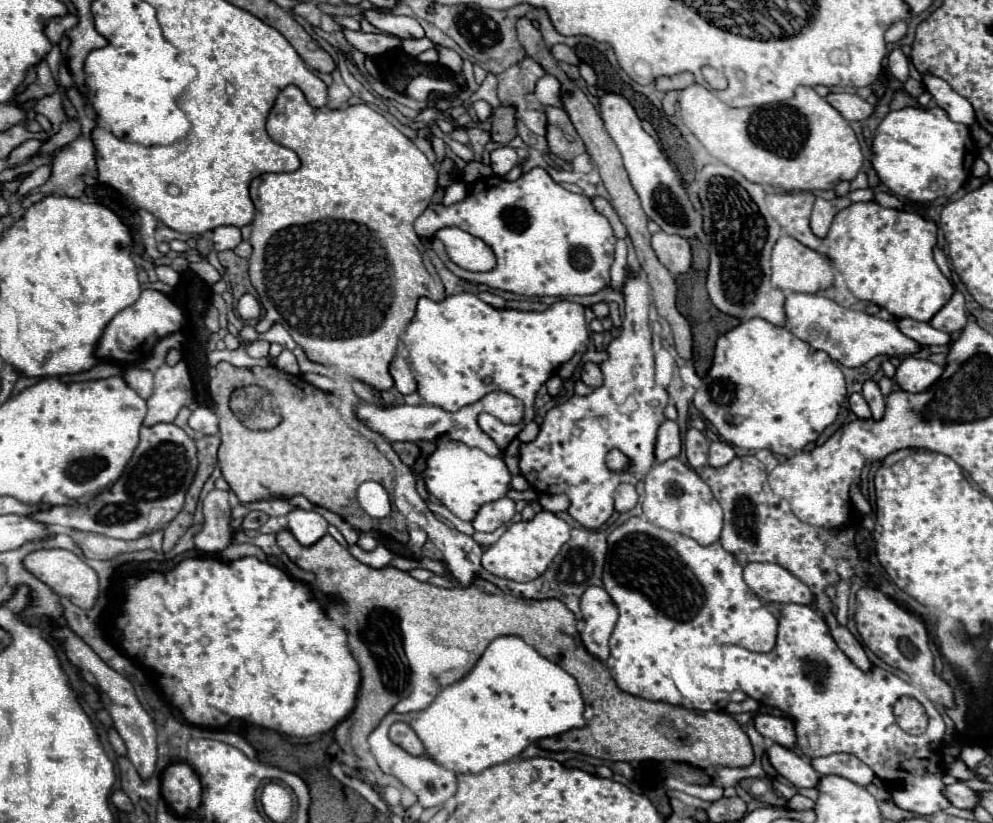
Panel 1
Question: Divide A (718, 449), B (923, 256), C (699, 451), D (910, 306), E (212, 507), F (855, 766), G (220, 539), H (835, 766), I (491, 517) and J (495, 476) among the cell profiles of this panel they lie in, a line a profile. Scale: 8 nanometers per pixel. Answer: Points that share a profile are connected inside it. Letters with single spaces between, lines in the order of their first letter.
A
B D
C
E G
F H
I
J

